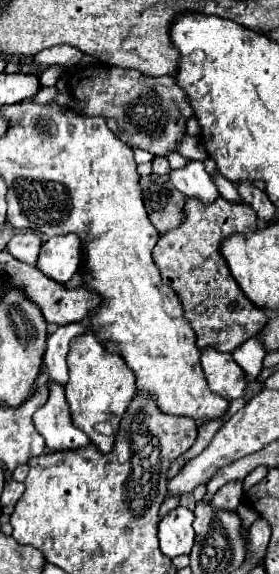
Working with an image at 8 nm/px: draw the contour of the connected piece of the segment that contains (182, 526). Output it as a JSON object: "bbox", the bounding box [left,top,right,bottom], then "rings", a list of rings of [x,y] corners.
{"bbox":[158,508,194,556],"rings":[[[174,508],[170,510],[160,526],[158,526],[158,538],[160,538],[160,550],[168,556],[180,556],[180,554],[190,554],[192,544],[194,544],[194,514],[188,508]]]}

